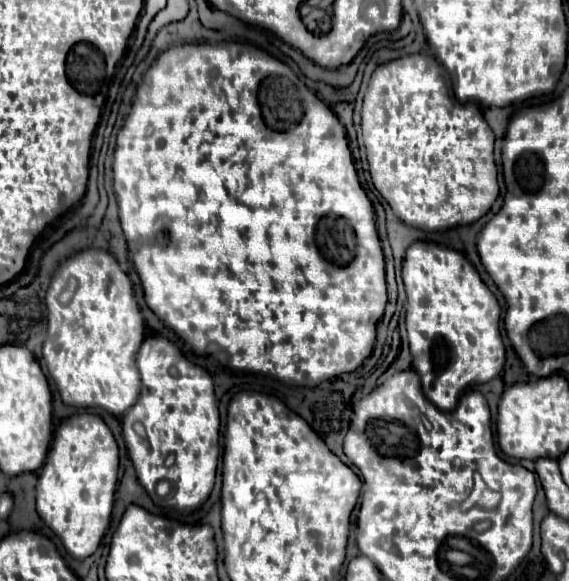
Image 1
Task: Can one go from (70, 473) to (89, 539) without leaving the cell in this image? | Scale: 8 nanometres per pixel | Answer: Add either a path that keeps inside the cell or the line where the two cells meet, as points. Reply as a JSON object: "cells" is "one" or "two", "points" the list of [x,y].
{"cells":"one","points":[[82,506]]}

